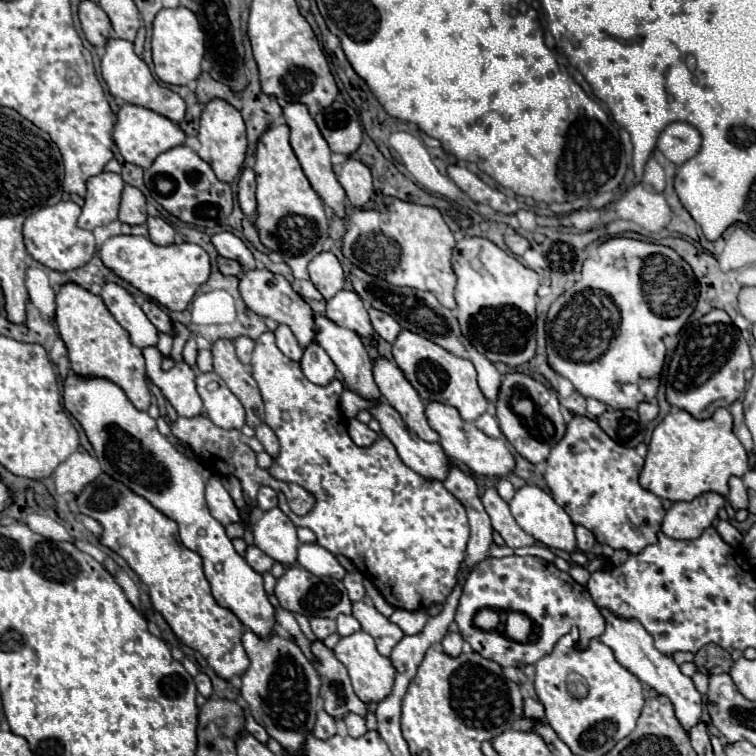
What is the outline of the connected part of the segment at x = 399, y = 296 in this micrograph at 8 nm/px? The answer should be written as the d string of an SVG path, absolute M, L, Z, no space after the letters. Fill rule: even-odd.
M352 268L350 274L352 274L354 292L364 300L364 304L366 304L368 308L382 310L382 312L390 314L402 328L406 328L406 330L410 330L410 332L416 332L416 334L420 334L420 336L436 342L438 346L442 346L444 350L448 350L448 352L452 352L452 354L456 354L456 356L460 356L460 358L468 358L468 360L474 364L476 372L478 372L478 384L480 384L480 388L482 388L482 392L484 392L484 396L486 396L488 400L492 400L492 402L496 400L496 394L498 394L500 378L502 378L502 376L498 374L498 370L494 368L494 364L492 364L488 358L484 358L484 354L480 354L480 352L462 336L460 326L458 326L458 320L454 318L454 314L452 314L448 308L444 308L444 306L436 300L436 296L434 296L432 292L422 292L422 290L414 290L414 288L400 288L400 286L392 286L390 282L384 282L384 280L380 282L376 276L364 272L362 268Z

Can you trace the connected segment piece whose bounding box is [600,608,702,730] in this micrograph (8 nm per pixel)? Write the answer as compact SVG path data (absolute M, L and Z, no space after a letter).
M600 608L602 616L606 618L606 630L600 636L600 640L612 648L616 660L628 668L634 676L638 676L640 682L650 684L658 694L664 694L672 700L674 710L676 710L676 718L680 720L680 724L690 730L696 722L700 722L700 714L702 714L702 694L696 690L694 682L690 676L682 674L678 664L674 662L672 656L666 656L662 652L656 650L652 636L644 630L644 626L640 626L638 620L624 620L618 618L614 612L610 612L608 608Z

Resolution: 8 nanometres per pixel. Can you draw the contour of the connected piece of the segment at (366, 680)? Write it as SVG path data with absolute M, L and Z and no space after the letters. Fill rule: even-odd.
M358 630L358 632L342 638L334 646L334 654L346 666L346 670L350 674L350 680L352 680L352 686L354 686L354 692L356 692L356 696L362 702L366 702L366 704L370 704L370 702L382 702L384 698L390 696L392 684L394 684L394 676L396 676L396 668L394 668L394 664L392 664L390 658L382 656L376 650L374 638L370 634L366 634L364 630Z

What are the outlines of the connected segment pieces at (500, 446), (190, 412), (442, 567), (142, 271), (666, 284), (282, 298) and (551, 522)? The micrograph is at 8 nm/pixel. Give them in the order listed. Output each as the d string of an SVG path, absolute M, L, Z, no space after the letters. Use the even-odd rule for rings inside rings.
M428 402L426 404L426 416L428 416L430 426L440 434L440 444L442 444L448 458L452 458L454 462L466 464L472 472L482 474L482 476L504 478L504 476L512 474L512 470L516 466L516 460L514 460L514 452L512 452L512 448L510 448L510 444L506 440L486 436L472 422L462 420L460 412L456 408L452 408L452 406L448 406L448 404Z
M148 346L142 350L146 358L146 374L148 378L162 390L162 394L176 408L178 416L198 416L202 410L202 400L196 392L196 372L186 362L176 362L176 366L168 372L160 370L160 352L156 346Z
M270 330L256 340L252 376L258 382L266 406L264 420L272 426L280 442L280 454L274 458L270 474L278 480L300 484L316 498L316 506L308 516L296 516L294 512L286 512L286 516L296 526L310 528L316 534L318 544L332 554L346 556L394 608L426 610L434 604L442 604L456 584L456 574L468 544L468 516L464 504L450 494L440 480L424 478L408 468L388 438L380 436L368 448L356 446L348 436L346 418L340 410L344 384L338 378L326 386L312 384L302 374L300 364L282 354L274 342L274 332Z
M114 236L108 238L100 248L102 262L116 272L120 278L128 280L134 288L156 300L158 304L170 308L170 310L186 310L186 306L192 302L198 288L210 278L210 256L208 252L190 242L182 244L168 244L158 246L150 238L144 236Z
M608 238L598 246L598 260L586 260L582 278L552 302L546 318L548 364L568 378L586 398L598 398L614 410L638 408L640 402L654 402L660 386L660 370L666 358L664 336L676 336L694 312L700 298L700 284L690 264L668 246L634 240Z
M246 270L240 278L240 294L242 294L242 300L244 304L256 312L258 316L264 316L264 318L272 318L276 320L278 324L288 324L294 332L294 336L298 338L300 346L306 348L312 340L314 340L314 332L312 332L312 308L308 302L304 302L298 292L294 292L294 288L290 286L290 282L280 276L280 274L274 274L270 270Z
M526 484L520 490L516 490L516 494L514 494L512 502L510 502L510 512L516 518L516 522L520 524L520 528L524 532L528 532L530 536L534 536L538 542L542 542L544 546L556 548L556 550L566 550L566 552L576 550L574 524L572 524L570 516L564 512L564 508L560 508L554 502L554 498L550 494L546 494L536 484Z

